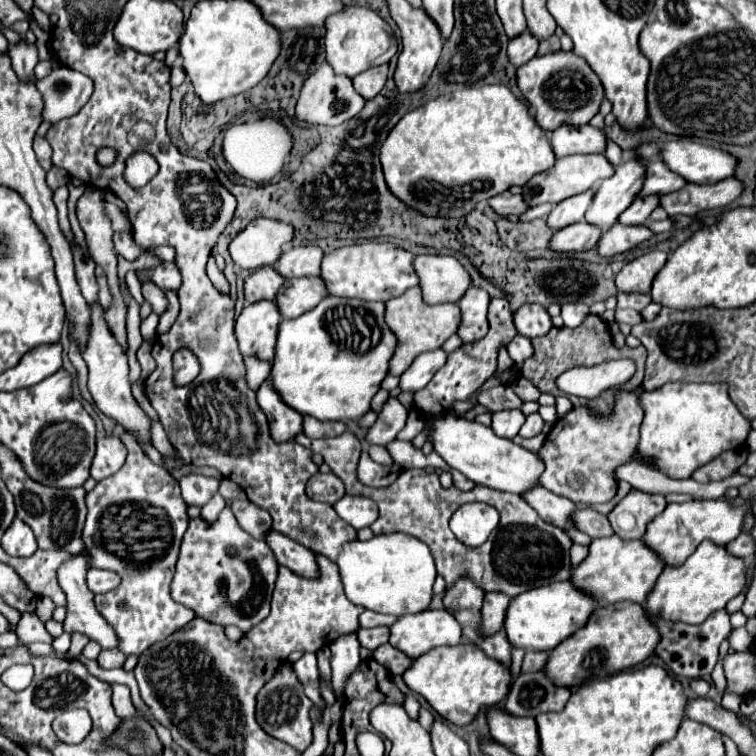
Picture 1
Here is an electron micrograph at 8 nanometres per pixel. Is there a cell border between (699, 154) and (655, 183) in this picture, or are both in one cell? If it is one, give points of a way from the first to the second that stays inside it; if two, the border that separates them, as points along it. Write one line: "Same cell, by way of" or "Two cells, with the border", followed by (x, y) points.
Two cells, with the border (661, 156), (664, 163), (674, 173), (679, 173), (684, 177), (687, 183)

